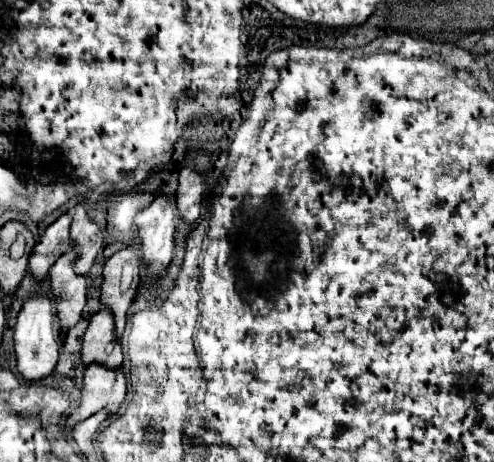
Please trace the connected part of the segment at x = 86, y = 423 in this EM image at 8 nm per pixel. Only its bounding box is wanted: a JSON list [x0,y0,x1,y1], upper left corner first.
[72,412,108,446]

